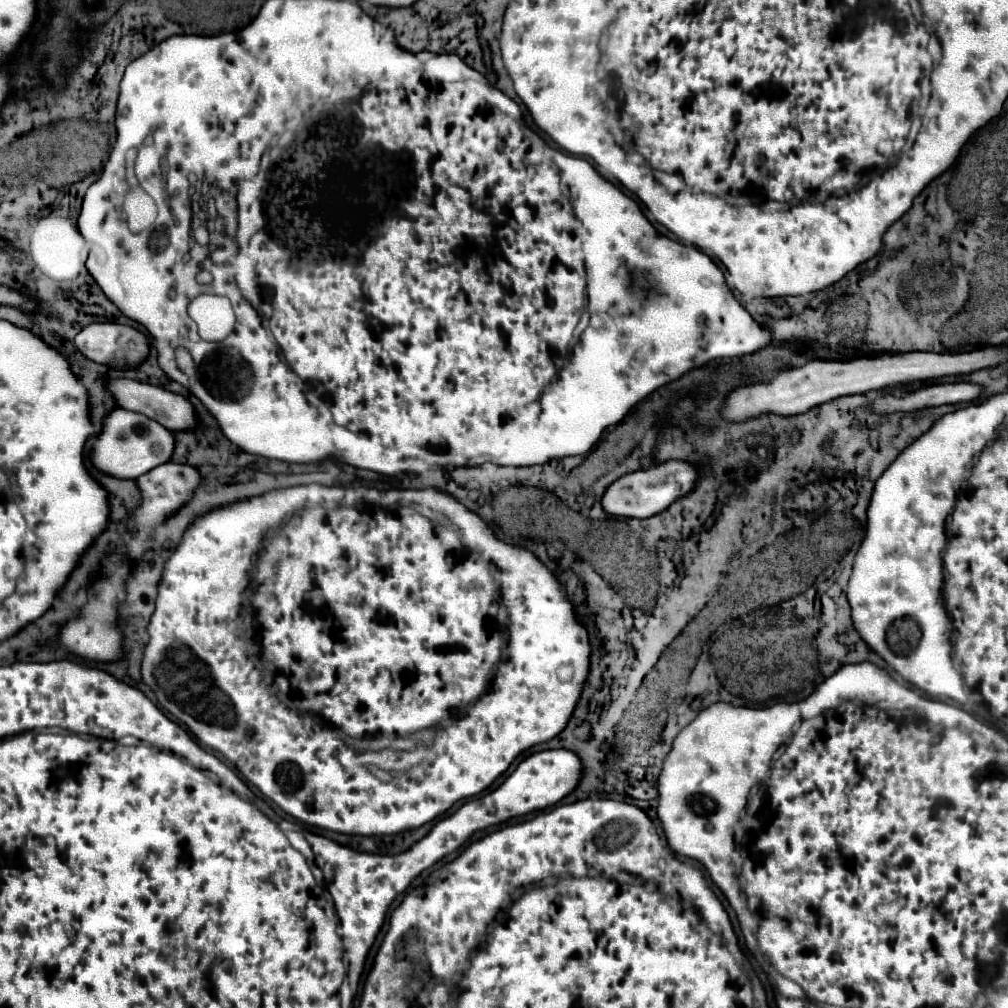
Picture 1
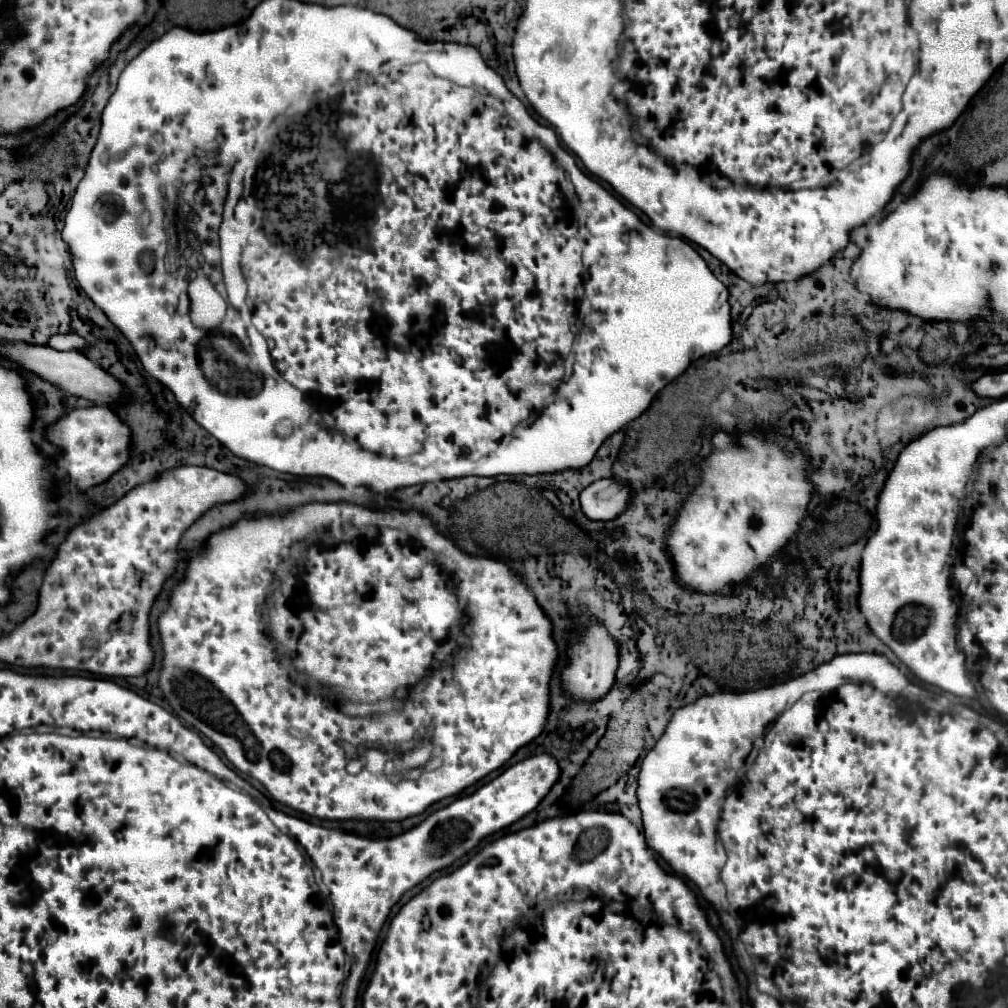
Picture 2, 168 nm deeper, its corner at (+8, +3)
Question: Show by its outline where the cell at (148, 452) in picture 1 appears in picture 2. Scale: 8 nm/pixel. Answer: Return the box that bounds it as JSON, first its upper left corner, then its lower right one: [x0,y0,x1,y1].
[49,406,129,492]

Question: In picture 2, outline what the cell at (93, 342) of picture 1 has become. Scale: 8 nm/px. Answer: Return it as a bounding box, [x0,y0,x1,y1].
[49,334,89,352]

